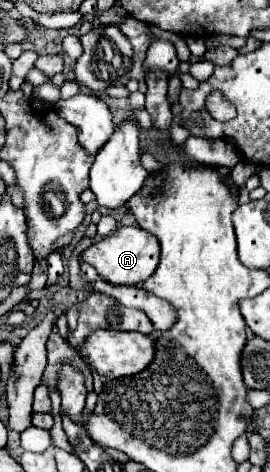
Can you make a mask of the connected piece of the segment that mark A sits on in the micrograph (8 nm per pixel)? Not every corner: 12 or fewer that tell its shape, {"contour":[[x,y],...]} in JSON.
{"contour":[[141,227],[97,239],[81,259],[111,285],[155,271],[159,243]]}

